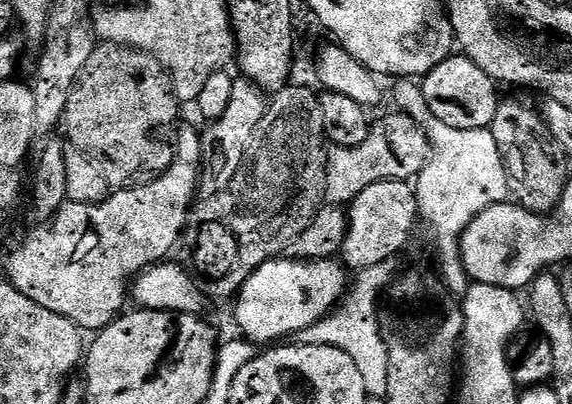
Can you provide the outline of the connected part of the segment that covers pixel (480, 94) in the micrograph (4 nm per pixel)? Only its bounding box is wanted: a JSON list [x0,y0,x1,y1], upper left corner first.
[420,55,499,131]

